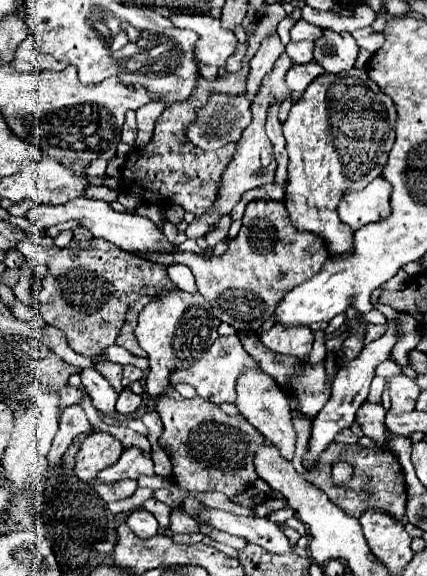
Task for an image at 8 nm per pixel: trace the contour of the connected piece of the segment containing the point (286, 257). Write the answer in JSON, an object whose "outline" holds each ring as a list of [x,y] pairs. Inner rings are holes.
{"outline":[[[256,199],[246,205],[240,233],[230,241],[224,255],[204,259],[196,253],[180,251],[168,255],[152,253],[148,259],[164,265],[188,265],[196,277],[200,295],[210,303],[218,321],[224,321],[238,331],[260,331],[262,323],[270,319],[272,309],[276,309],[276,301],[280,301],[288,289],[294,289],[322,269],[328,259],[328,249],[324,249],[324,241],[314,233],[296,233],[282,201]]]}

